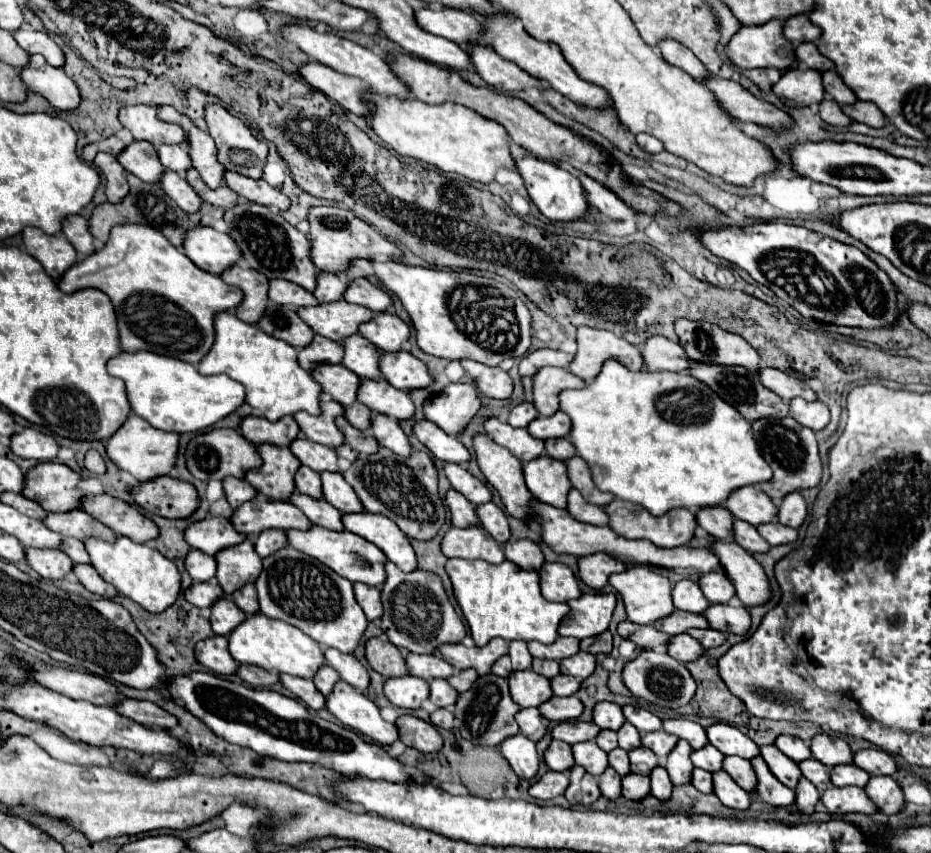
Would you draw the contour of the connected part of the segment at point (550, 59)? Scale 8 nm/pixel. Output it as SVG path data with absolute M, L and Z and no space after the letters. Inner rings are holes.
M505 14L505 18L489 18L485 22L485 44L489 44L505 60L515 62L521 70L525 70L533 78L547 80L551 84L551 88L555 88L559 94L567 96L575 104L595 108L595 110L611 110L613 108L609 94L601 86L581 80L579 74L573 70L573 66L563 58L559 46L553 42L541 42L541 40L533 38L531 34L527 34L527 30L523 28L519 18L513 18L511 14Z

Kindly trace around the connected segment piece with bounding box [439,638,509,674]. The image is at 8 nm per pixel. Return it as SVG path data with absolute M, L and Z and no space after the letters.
M493 638L489 640L485 646L473 646L467 648L463 644L441 644L439 652L441 656L457 670L465 670L465 668L475 668L479 674L487 674L489 668L493 666L493 662L507 654L509 650L509 642L503 638Z

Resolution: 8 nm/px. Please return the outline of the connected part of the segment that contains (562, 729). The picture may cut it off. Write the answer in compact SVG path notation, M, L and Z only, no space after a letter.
M561 722L551 730L551 736L555 740L563 740L567 744L577 744L577 742L585 742L585 740L593 740L599 734L601 728L597 728L593 722Z

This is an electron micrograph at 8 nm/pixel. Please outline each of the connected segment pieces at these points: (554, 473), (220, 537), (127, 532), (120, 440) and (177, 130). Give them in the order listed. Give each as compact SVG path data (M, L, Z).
M541 456L523 462L523 476L529 492L537 500L557 508L565 508L571 482L567 478L567 468L561 460L555 460L551 456Z
M209 516L199 522L191 522L183 532L185 542L191 548L197 548L205 554L215 554L217 550L223 550L227 546L243 542L247 536L239 534L227 518Z
M107 494L85 496L81 500L81 510L85 510L93 518L115 530L115 534L127 536L133 542L143 544L147 540L157 538L159 534L157 526L151 520L147 520L141 510Z
M129 414L125 424L111 438L105 440L105 452L111 458L111 462L117 468L133 474L139 482L169 474L177 458L177 448L179 448L179 434L161 434L161 430L149 426L149 422L145 422L143 418L137 418L137 414Z
M123 106L119 110L119 122L135 140L149 140L153 146L185 142L183 128L157 120L153 106Z

